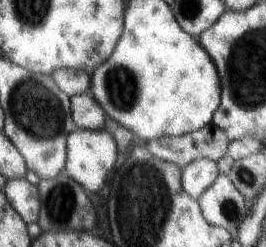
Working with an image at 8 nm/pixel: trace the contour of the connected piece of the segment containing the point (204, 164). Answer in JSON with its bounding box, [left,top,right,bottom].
[182,158,219,200]

